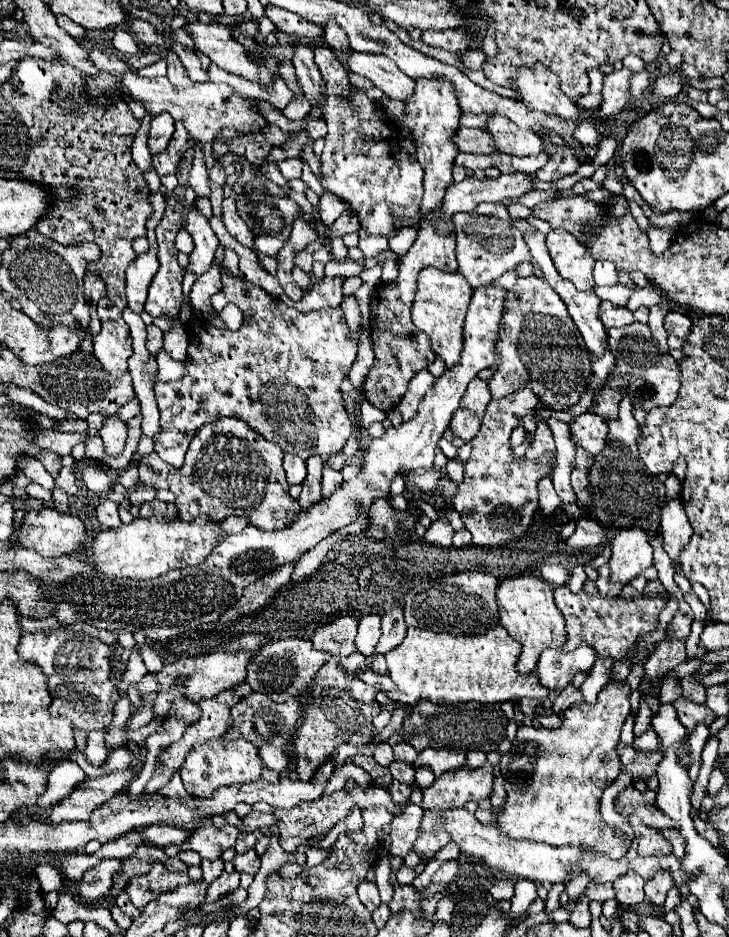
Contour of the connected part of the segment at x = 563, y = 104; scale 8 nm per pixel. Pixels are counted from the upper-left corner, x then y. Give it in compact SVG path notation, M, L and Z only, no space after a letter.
M532 64L518 68L510 86L516 92L516 100L532 110L556 114L564 120L578 122L580 108L564 96L558 84L558 76L550 72L544 64Z

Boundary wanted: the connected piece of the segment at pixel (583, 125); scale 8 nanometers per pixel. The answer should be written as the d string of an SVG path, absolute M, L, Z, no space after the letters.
M580 122L578 128L576 128L576 132L574 132L574 136L576 136L582 144L588 144L588 146L592 146L592 148L596 148L596 146L598 146L598 140L600 140L596 128L594 128L592 124L588 124L588 122Z

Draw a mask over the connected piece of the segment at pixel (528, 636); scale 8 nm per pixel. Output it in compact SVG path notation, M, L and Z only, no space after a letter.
M512 576L498 584L498 620L506 632L522 644L522 654L516 664L520 674L532 674L538 664L538 656L548 646L564 646L566 630L564 616L554 604L552 586L538 576Z

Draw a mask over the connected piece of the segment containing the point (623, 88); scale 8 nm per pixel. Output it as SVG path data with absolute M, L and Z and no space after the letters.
M628 68L622 70L614 70L604 78L604 88L602 88L602 96L604 96L604 104L596 110L598 116L610 118L618 112L622 112L622 108L628 104L630 100L630 78L634 72L630 72Z

